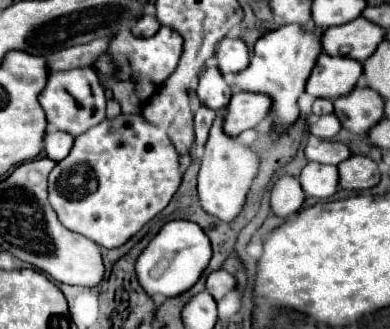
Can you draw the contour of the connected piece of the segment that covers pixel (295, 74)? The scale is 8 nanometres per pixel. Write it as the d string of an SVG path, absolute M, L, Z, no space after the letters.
M296 23L268 31L256 41L250 65L236 75L236 85L242 91L272 95L274 107L268 121L276 125L276 131L282 131L284 125L292 125L298 119L300 111L296 101L304 93L306 79L310 77L310 71L316 65L318 55L322 53L320 37L322 31L308 31L304 25L296 25Z

